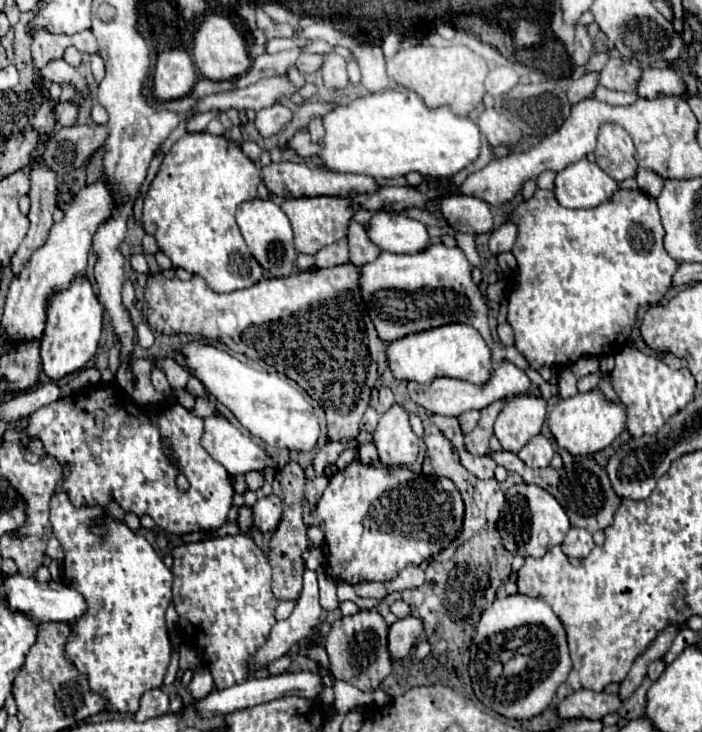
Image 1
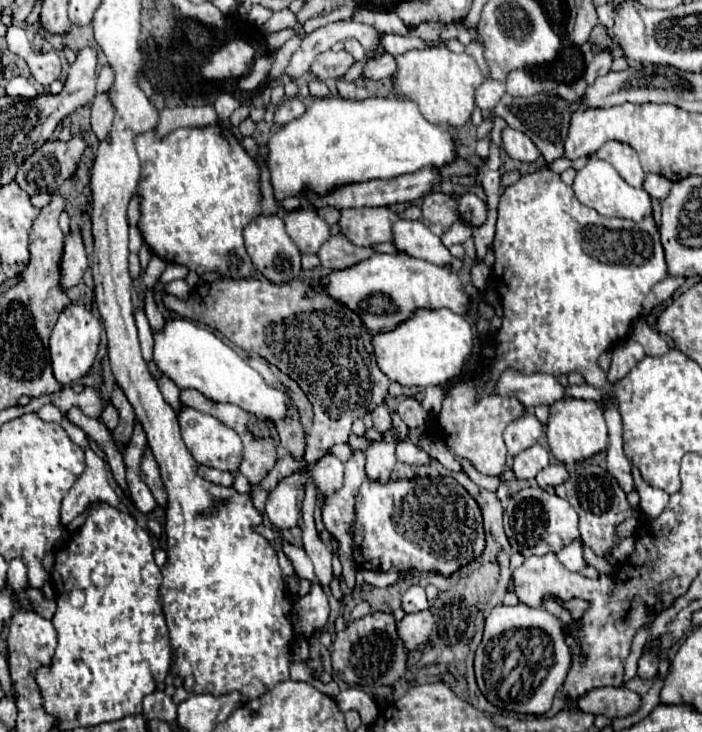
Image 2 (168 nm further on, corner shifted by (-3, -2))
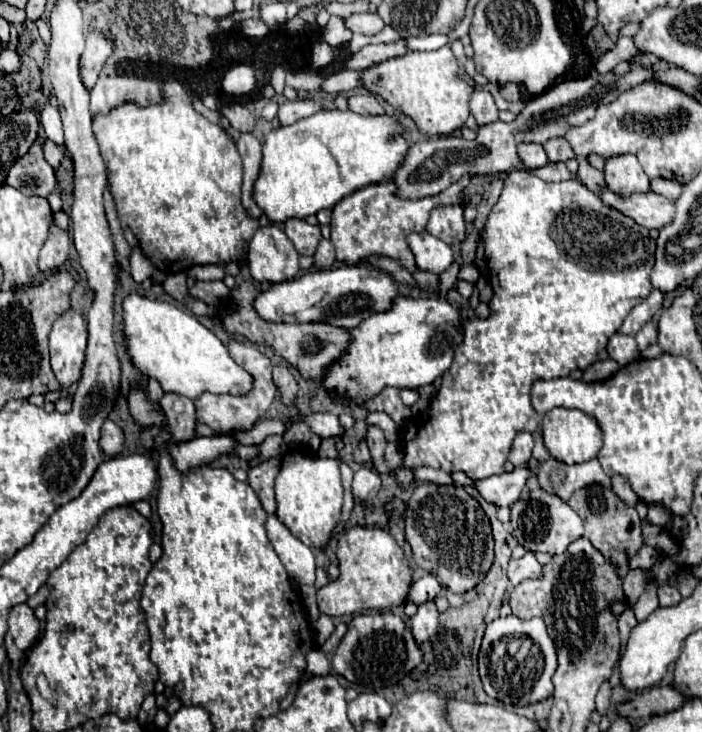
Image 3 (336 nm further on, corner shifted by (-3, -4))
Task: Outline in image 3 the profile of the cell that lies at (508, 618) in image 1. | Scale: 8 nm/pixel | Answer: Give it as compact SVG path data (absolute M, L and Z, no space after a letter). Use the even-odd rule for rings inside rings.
M511 614L511 616L499 616L487 624L483 644L479 650L479 674L487 696L503 704L515 704L515 706L527 706L533 702L547 700L553 694L551 676L555 674L555 670L557 670L557 650L547 634L543 618L521 620ZM511 642L515 642L517 646L517 652L513 656L509 654ZM511 658L519 662L513 672L507 670Z

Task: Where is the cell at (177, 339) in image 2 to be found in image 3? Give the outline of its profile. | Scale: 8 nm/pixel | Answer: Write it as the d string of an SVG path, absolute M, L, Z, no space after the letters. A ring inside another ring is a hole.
M131 294L123 300L123 324L127 354L149 378L157 378L165 392L177 392L191 400L203 392L243 396L253 390L253 378L227 352L227 346L185 310L161 300Z

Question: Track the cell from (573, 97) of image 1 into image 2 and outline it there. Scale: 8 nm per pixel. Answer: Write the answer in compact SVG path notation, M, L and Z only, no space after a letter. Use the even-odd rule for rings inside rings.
M603 50L599 54L593 56L593 60L589 62L587 66L587 72L585 72L585 78L587 78L587 84L593 84L593 80L597 76L603 76L611 70L611 62L613 62L613 56L609 50Z

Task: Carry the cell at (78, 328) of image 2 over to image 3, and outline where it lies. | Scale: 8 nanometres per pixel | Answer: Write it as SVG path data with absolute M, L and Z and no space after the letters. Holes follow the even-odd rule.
M67 310L55 320L53 330L49 334L49 350L51 350L51 368L61 388L69 388L73 382L79 382L85 362L85 350L87 350L87 322L79 312Z

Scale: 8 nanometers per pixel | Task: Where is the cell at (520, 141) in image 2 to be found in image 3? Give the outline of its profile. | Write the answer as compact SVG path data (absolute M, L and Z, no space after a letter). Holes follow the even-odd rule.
M523 142L517 146L517 154L521 158L521 162L525 164L525 168L533 170L533 168L541 168L545 166L549 160L547 160L547 154L543 150L541 144L531 144L531 142Z

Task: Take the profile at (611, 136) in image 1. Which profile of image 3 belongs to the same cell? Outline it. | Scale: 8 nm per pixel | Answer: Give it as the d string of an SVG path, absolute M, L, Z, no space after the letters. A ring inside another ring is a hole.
M621 154L605 160L605 182L613 192L633 194L649 192L649 178L633 154Z

